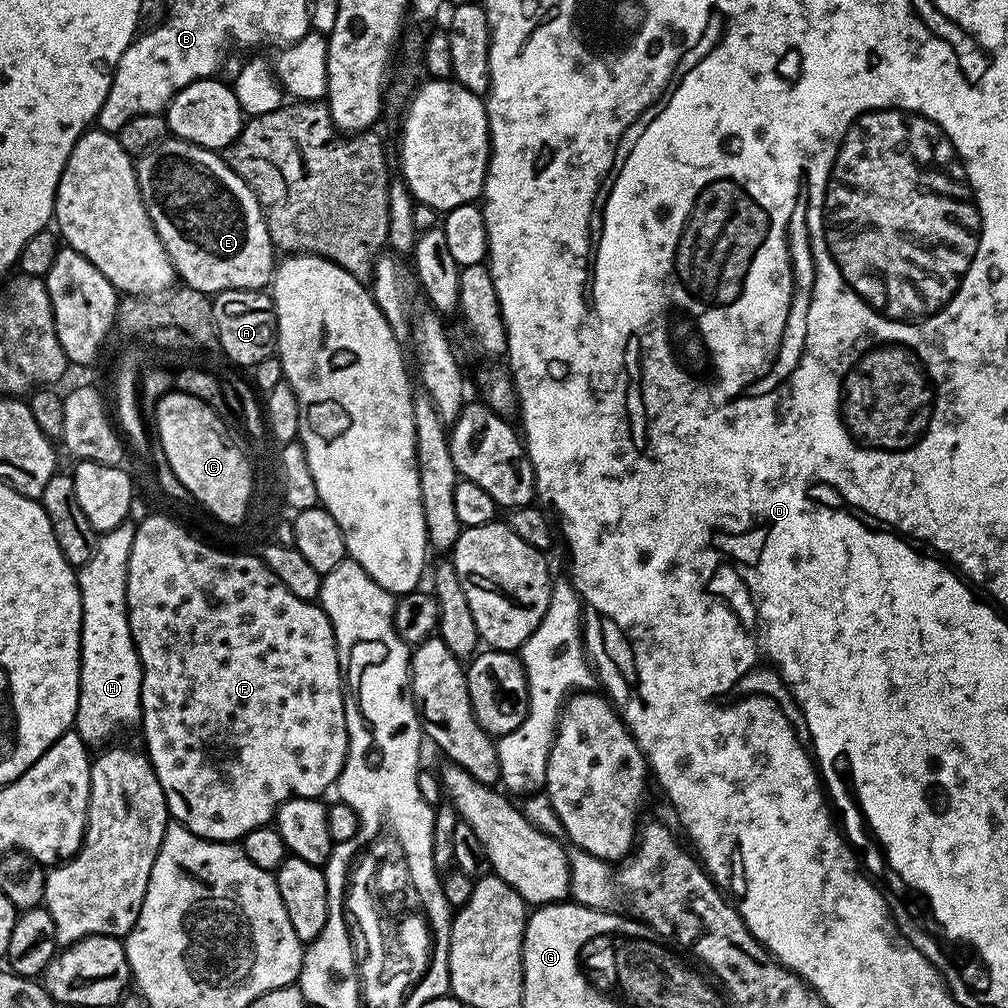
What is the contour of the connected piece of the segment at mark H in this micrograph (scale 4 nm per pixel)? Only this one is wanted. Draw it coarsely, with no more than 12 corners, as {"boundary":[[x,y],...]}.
{"boundary":[[136,524],[78,572],[74,731],[103,745],[139,725],[142,666],[128,621]]}

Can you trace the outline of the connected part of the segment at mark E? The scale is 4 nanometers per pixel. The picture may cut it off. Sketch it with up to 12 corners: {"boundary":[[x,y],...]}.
{"boundary":[[165,138],[135,161],[177,277],[271,285],[278,252],[219,151]]}

